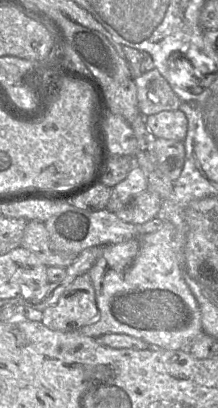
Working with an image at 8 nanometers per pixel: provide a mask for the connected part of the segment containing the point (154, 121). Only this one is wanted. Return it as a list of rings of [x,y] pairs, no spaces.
[[[180,110],[161,111],[145,117],[145,124],[156,138],[184,141],[187,134],[187,117]]]

